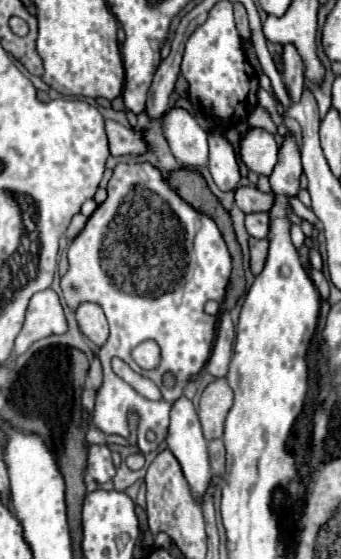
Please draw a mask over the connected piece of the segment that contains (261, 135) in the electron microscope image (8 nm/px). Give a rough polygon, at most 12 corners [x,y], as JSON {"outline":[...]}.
{"outline":[[263,128],[241,134],[239,156],[269,176],[277,160],[275,136]]}

